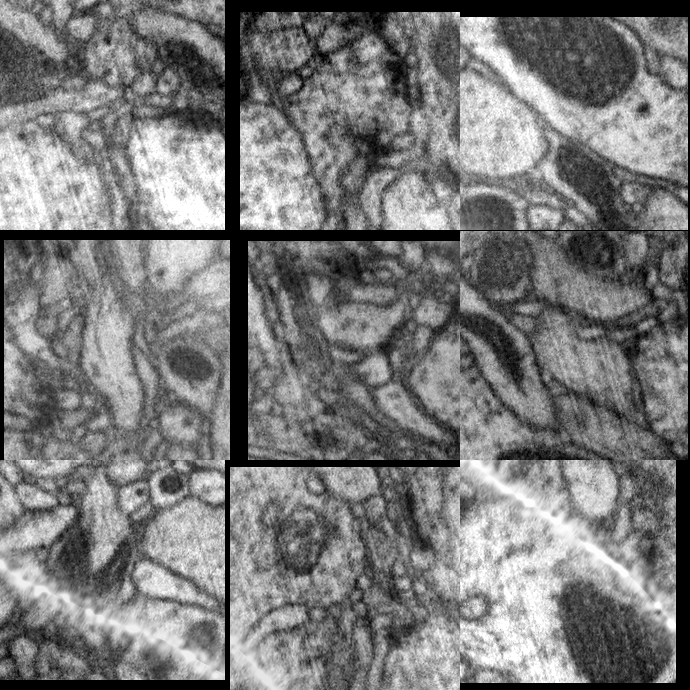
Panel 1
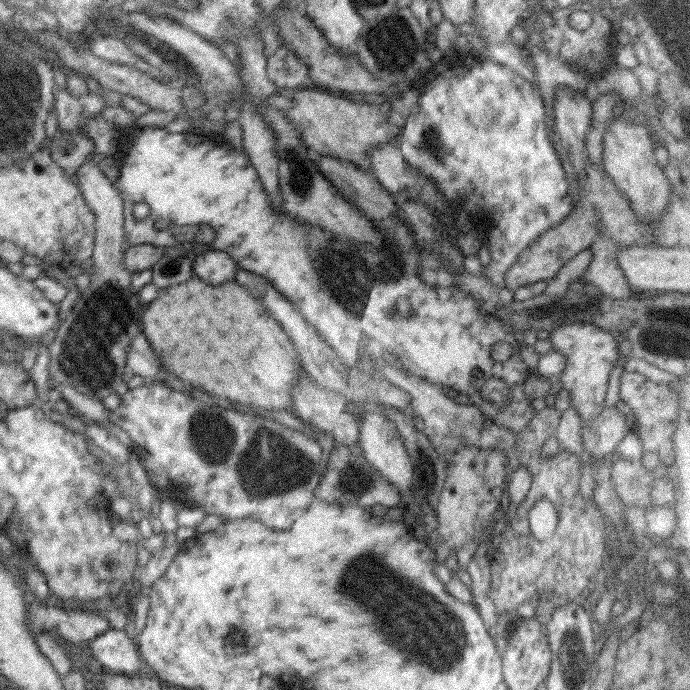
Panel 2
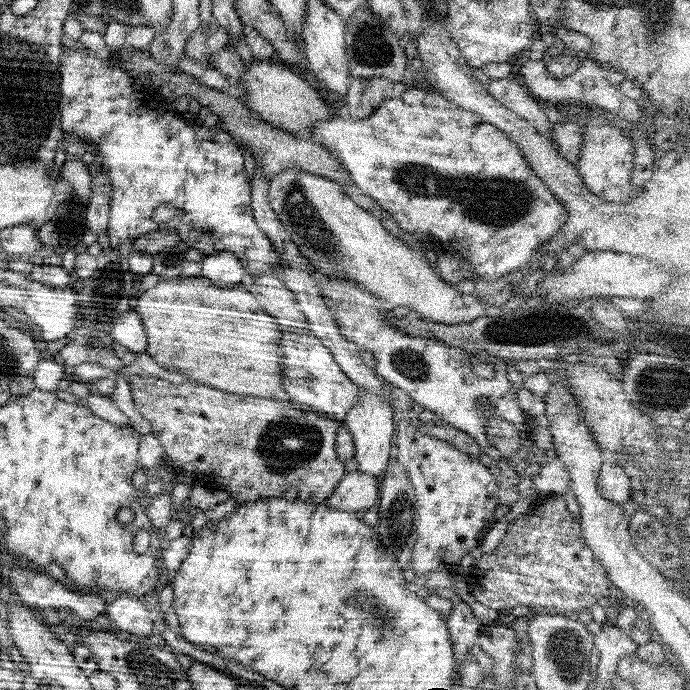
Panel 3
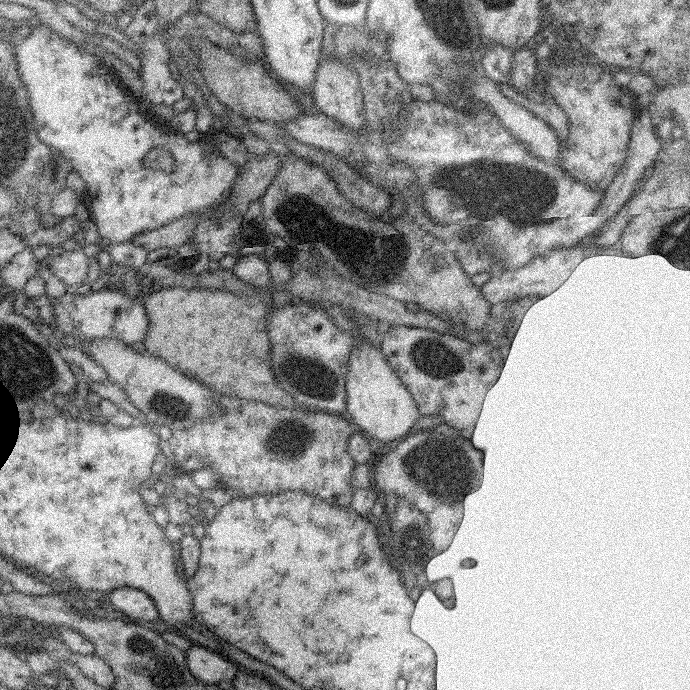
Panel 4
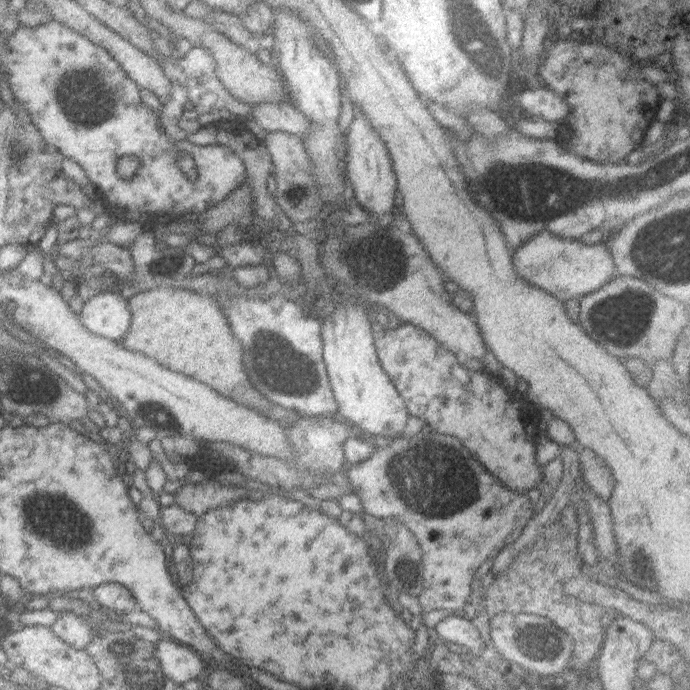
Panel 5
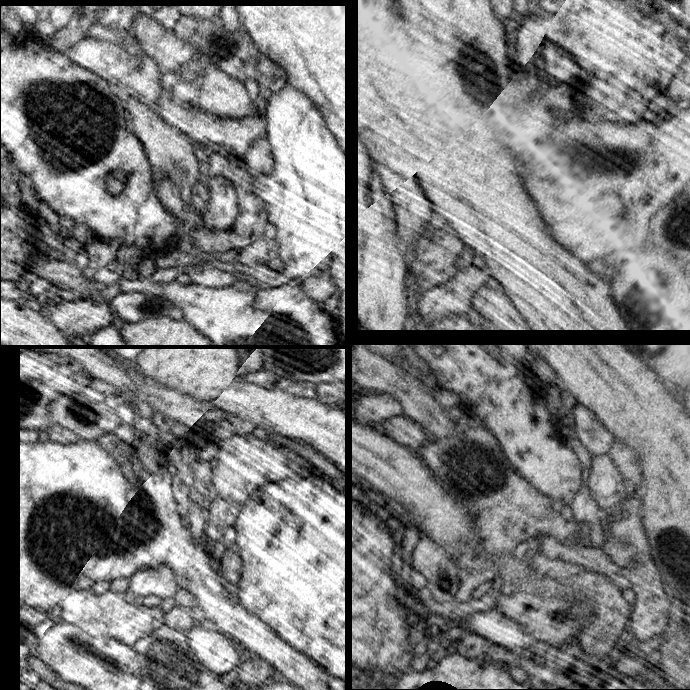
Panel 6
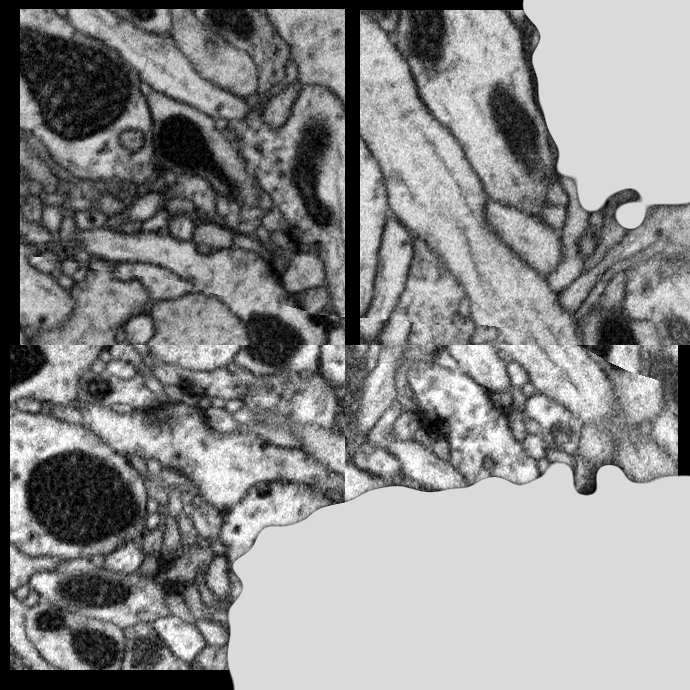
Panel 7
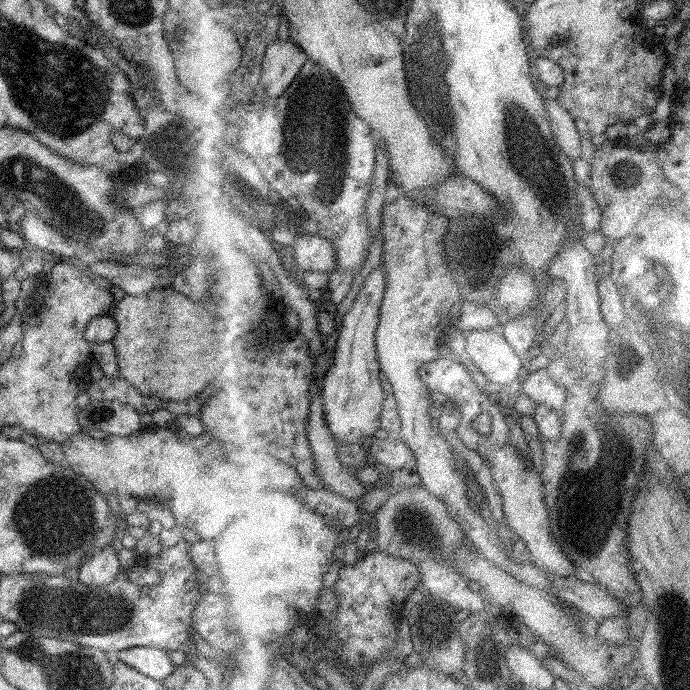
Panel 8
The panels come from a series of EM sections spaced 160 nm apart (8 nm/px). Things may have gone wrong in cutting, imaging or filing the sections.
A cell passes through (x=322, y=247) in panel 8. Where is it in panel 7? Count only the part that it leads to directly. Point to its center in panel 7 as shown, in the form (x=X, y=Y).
(x=306, y=272)

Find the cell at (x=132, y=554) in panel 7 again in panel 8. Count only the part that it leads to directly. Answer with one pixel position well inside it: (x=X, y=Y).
(x=101, y=568)

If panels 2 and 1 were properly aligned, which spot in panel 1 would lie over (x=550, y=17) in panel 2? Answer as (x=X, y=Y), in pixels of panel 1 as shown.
(x=326, y=60)

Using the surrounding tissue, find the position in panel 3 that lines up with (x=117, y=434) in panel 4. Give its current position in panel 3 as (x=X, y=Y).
(x=102, y=423)

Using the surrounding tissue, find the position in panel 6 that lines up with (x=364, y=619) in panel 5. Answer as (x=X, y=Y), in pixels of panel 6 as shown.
(x=389, y=612)

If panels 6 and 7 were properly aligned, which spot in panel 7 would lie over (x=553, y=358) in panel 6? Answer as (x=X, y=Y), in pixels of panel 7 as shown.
(x=520, y=367)

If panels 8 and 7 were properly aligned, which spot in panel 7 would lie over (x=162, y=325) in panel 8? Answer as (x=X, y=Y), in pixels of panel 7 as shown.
(x=192, y=326)

